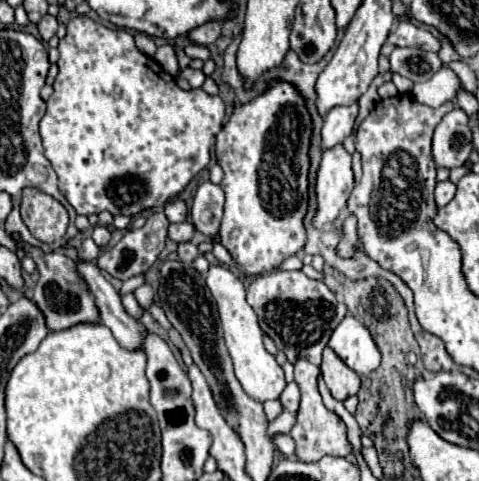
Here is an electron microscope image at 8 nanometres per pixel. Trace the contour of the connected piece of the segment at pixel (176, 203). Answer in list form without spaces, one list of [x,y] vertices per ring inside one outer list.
[[[174,199],[166,203],[166,217],[170,223],[180,223],[186,219],[186,215],[188,215],[188,207],[182,199]]]

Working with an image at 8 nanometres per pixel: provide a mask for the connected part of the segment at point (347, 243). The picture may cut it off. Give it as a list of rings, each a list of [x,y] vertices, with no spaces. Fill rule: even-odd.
[[[346,215],[344,219],[344,235],[338,245],[338,253],[342,257],[350,257],[352,251],[358,247],[358,235],[356,235],[356,219],[352,215]]]

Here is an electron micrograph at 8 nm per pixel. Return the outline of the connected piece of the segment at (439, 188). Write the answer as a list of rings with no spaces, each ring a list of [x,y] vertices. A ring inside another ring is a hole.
[[[446,179],[446,181],[442,181],[442,183],[436,185],[434,195],[436,195],[436,205],[444,207],[456,195],[456,185],[450,179]]]

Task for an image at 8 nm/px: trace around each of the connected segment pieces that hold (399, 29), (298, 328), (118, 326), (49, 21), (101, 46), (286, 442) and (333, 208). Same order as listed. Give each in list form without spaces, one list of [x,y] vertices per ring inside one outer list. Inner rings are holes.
[[[398,21],[388,37],[388,41],[396,47],[418,47],[424,51],[434,51],[438,53],[442,47],[442,41],[436,39],[430,31],[416,27],[408,21]]]
[[[274,271],[258,277],[248,287],[248,303],[258,315],[260,329],[276,343],[290,363],[308,359],[320,365],[322,349],[328,345],[332,331],[346,317],[346,305],[322,283],[306,277],[302,271]]]
[[[78,261],[76,271],[88,283],[100,313],[100,321],[112,331],[116,341],[126,349],[142,349],[146,331],[144,325],[124,311],[118,291],[104,279],[102,271],[90,261]]]
[[[44,15],[42,21],[38,23],[38,31],[40,31],[42,41],[50,41],[50,37],[56,35],[56,29],[58,29],[58,21],[54,15]]]
[[[86,15],[72,17],[68,33],[60,41],[60,73],[48,109],[40,121],[44,155],[52,163],[60,191],[80,215],[110,211],[112,215],[138,215],[176,197],[190,179],[210,161],[210,150],[224,121],[224,103],[202,89],[182,91],[160,63],[138,51],[134,37],[120,29],[108,29]]]
[[[278,435],[276,439],[274,439],[274,443],[276,443],[276,447],[278,447],[278,451],[282,451],[286,457],[290,457],[290,455],[294,455],[294,441],[292,441],[292,437],[290,435]]]
[[[334,145],[324,151],[316,193],[318,193],[318,213],[314,217],[314,225],[322,227],[334,221],[346,207],[346,201],[354,187],[354,171],[352,171],[352,155],[344,149],[344,145]]]

